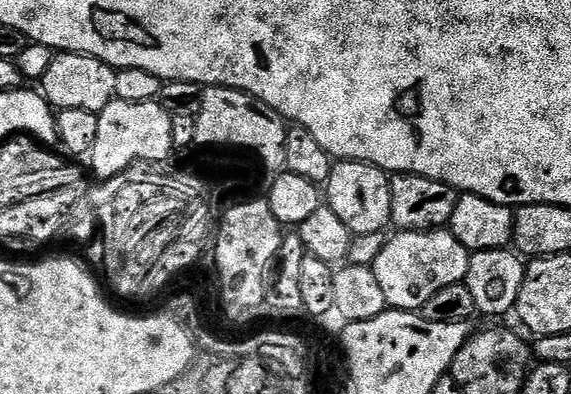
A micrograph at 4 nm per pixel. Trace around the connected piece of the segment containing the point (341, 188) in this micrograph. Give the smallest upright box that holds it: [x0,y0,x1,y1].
[324,160,392,235]

